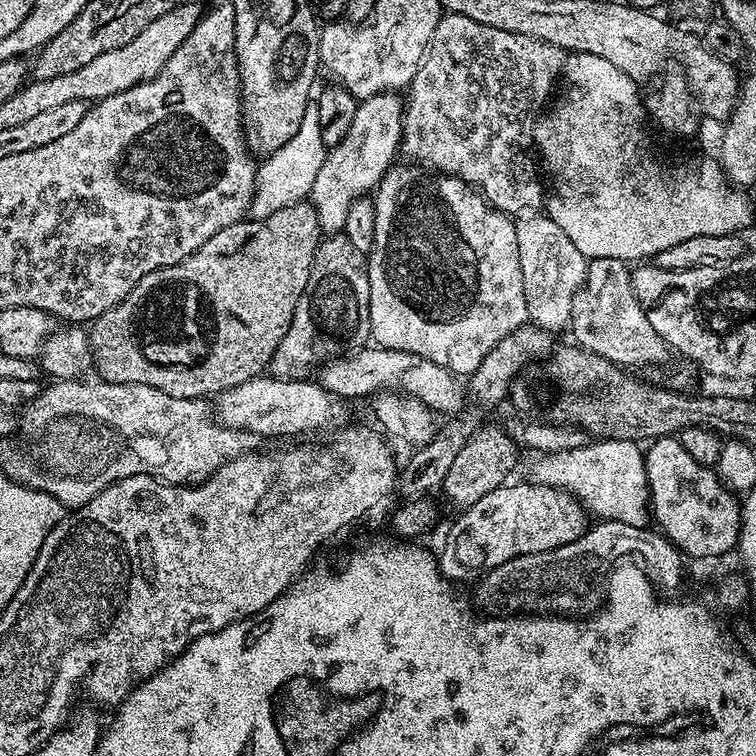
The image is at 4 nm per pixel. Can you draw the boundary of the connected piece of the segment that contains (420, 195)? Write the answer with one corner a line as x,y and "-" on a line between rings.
396,166
389,168
388,173
382,177
374,189
376,206
374,242
371,252
366,256
368,281
370,282
370,336
381,348
418,354
422,358
442,366
457,377
467,378
472,375
474,370
478,370
482,358
486,358
486,354
490,354
490,350
494,350
494,346
498,346
498,342
502,342
502,338
506,338
506,334
520,328
528,320
526,300
522,292
522,269
519,265
516,225
509,213
493,208
479,191
474,190
472,185
464,183
456,176
424,174
420,184
408,184
403,188
400,185
398,168

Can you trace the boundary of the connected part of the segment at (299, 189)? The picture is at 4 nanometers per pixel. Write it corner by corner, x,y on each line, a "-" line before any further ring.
310,102
306,106
306,114
295,131
294,138
290,138
286,146
282,146
271,156
263,157
259,161
248,216
253,220
265,220
270,218
270,214
278,214
278,210
303,201
312,191
314,178
318,178
318,170
322,170
325,155
326,149
322,142
318,118
318,103

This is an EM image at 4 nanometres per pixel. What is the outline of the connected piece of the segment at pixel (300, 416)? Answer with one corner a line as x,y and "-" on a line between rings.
261,374
219,393
214,400
214,415
227,428
253,432
257,438
300,436
303,432
320,432
323,428
335,429
343,425
348,416
344,409
345,401
327,392
319,382
312,381
311,384
310,381
308,378
278,380
271,374

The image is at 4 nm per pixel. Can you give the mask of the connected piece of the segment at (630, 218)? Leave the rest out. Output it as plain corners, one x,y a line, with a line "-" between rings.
573,52
565,59
562,83
559,85
558,91
555,93
554,99
551,101
547,111
536,117
536,126
534,129
535,151
538,153
542,164
542,159
544,159
544,164
548,167
548,176
552,179
552,192
550,188
550,195
546,200
547,216
553,219
554,222
562,228
563,233
570,238
571,242
574,242
574,245
577,246
578,250
580,250
582,255
586,256
588,260
618,258
625,262
640,262
645,258
654,258
662,250
670,250
670,246
678,246
678,242
686,242
686,238
694,238
702,234
731,236
739,233
741,231
739,228
750,227
752,224
752,200
744,193
747,191
741,190
736,186
730,186
730,181
728,177
724,175
724,170
720,166
719,159
712,157
711,160
708,156
696,156
693,160
682,161
681,164
663,164
663,162
648,149
650,117
646,111
645,101
642,99
642,92
640,96
640,92
636,88
639,88
637,81
630,79
622,70
618,70
618,66
614,66
614,62
610,62
606,58
598,58
598,54

